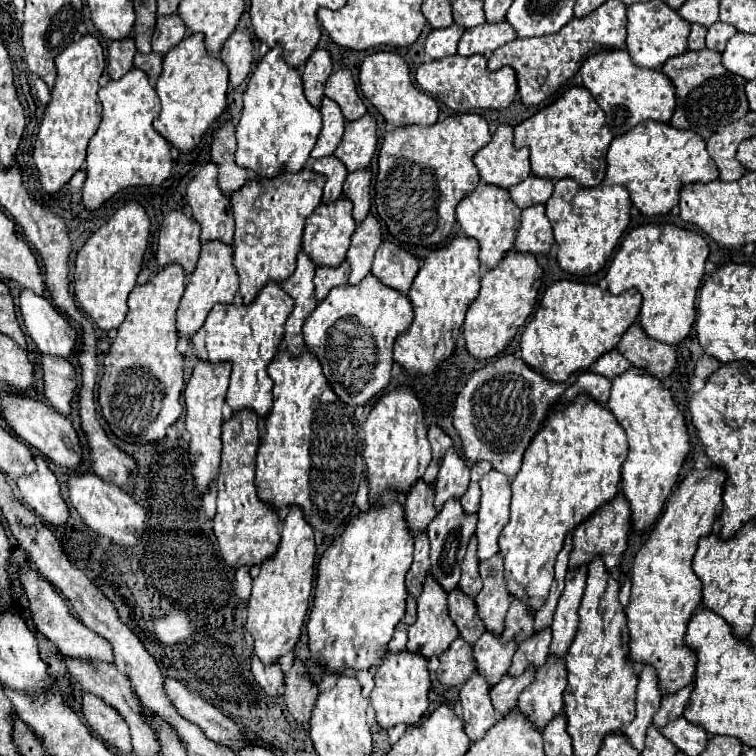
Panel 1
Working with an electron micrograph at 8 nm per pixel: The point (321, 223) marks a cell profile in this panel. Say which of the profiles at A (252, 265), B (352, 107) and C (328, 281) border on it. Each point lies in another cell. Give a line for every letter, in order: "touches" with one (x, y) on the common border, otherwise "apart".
A: touches (304, 223)
B: apart
C: touches (332, 267)

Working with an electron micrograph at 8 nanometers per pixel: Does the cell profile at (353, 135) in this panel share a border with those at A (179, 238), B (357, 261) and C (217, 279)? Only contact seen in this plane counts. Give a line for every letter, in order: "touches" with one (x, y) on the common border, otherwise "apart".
A: apart
B: apart
C: apart

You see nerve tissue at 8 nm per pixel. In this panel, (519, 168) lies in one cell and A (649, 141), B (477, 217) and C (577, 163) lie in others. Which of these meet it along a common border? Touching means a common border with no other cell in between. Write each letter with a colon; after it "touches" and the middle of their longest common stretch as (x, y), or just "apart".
A: apart
B: touches (494, 185)
C: touches (521, 148)

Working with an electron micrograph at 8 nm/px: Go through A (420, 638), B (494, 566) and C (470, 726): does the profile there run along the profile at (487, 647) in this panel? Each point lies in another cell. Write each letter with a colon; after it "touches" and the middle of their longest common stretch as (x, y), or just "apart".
A: apart
B: touches (492, 633)
C: touches (484, 678)

